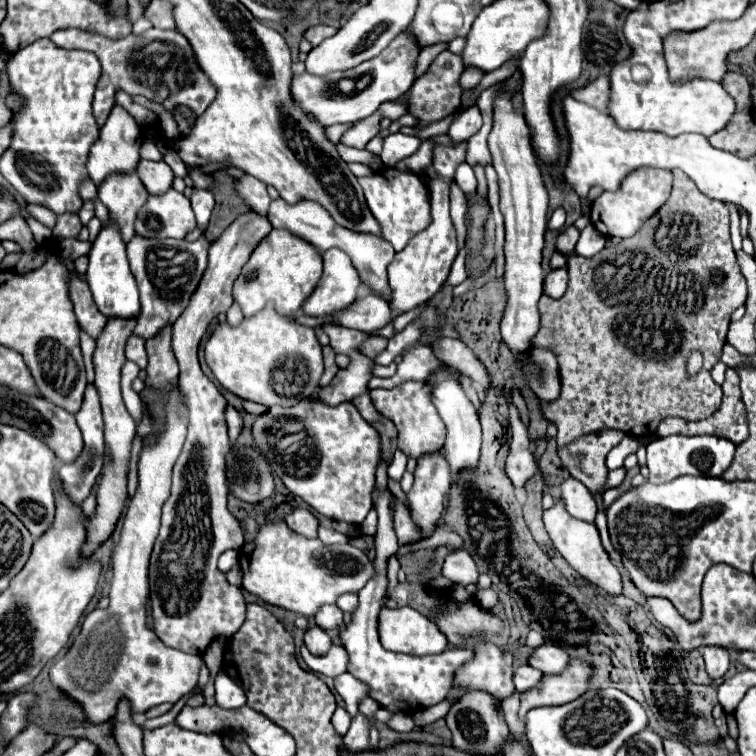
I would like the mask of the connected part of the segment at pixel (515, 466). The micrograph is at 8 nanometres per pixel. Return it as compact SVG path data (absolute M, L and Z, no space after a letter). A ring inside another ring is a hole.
M508 394L508 408L510 408L510 426L512 426L512 442L510 452L506 458L506 474L512 480L514 488L522 488L526 480L530 480L538 470L538 460L530 446L528 428L522 424L518 408L512 404Z

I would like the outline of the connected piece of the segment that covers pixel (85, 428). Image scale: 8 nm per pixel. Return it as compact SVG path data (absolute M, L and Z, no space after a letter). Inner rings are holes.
M94 386L86 388L84 394L84 404L80 408L80 412L76 414L76 422L78 428L82 430L82 438L84 438L84 448L78 456L78 460L74 460L72 464L62 464L58 468L58 480L62 482L62 492L76 504L82 506L82 502L88 498L102 466L104 466L104 424L102 424L102 412L100 412L100 400L98 400L98 392Z

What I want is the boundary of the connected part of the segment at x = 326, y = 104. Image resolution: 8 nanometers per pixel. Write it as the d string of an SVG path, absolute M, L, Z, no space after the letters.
M402 32L380 52L380 56L344 72L332 72L326 76L312 76L310 72L296 74L292 78L292 98L312 116L312 120L320 120L324 128L332 124L350 124L360 118L370 116L372 112L378 110L382 102L396 100L402 94L408 92L408 86L414 82L414 68L416 68L416 58L418 58L418 48L412 36L408 32Z

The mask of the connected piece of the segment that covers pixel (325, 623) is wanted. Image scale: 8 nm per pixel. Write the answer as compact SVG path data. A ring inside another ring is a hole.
M324 604L320 606L320 610L316 612L314 616L316 624L324 630L330 630L330 628L340 628L344 622L342 622L342 610L336 606L336 604Z

